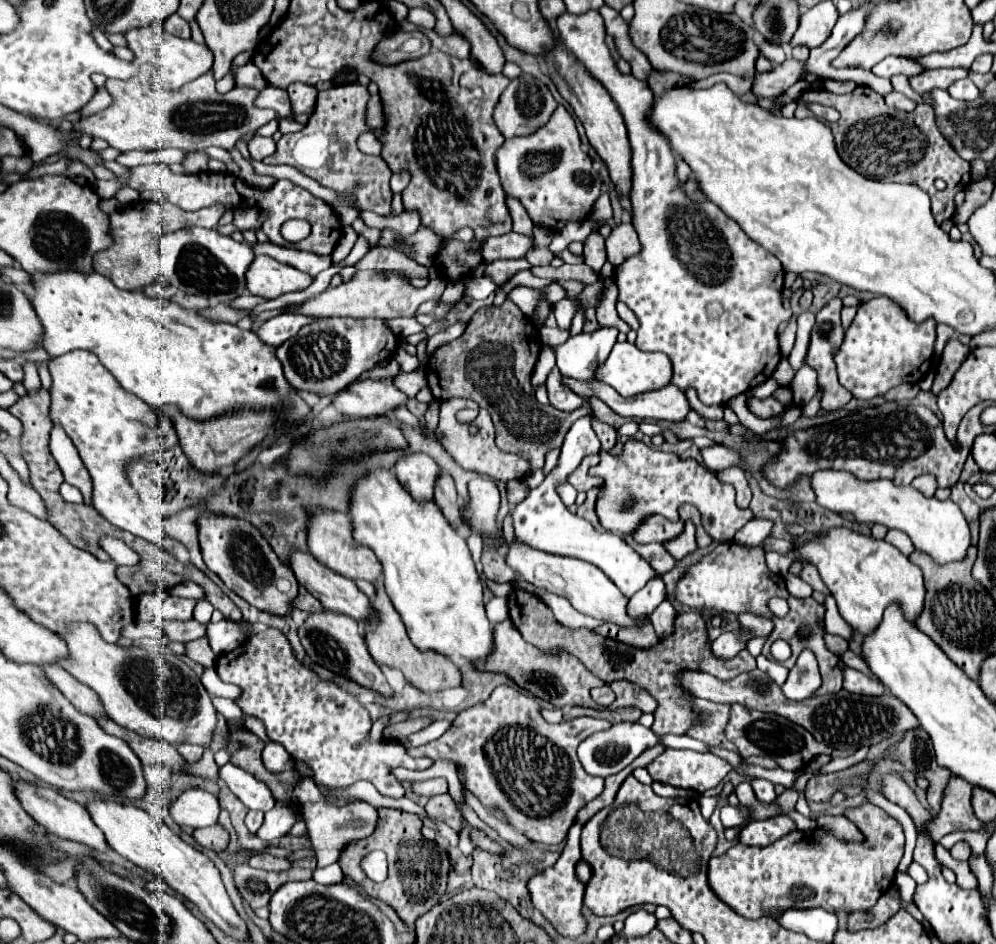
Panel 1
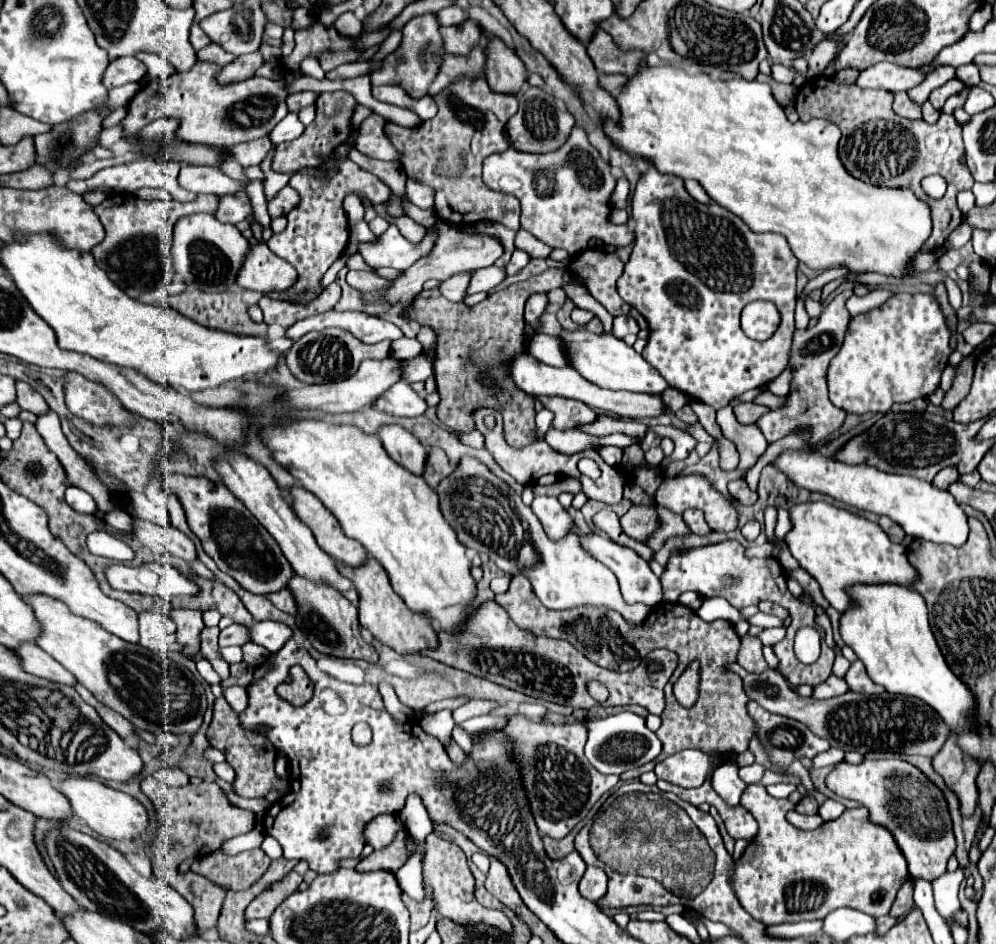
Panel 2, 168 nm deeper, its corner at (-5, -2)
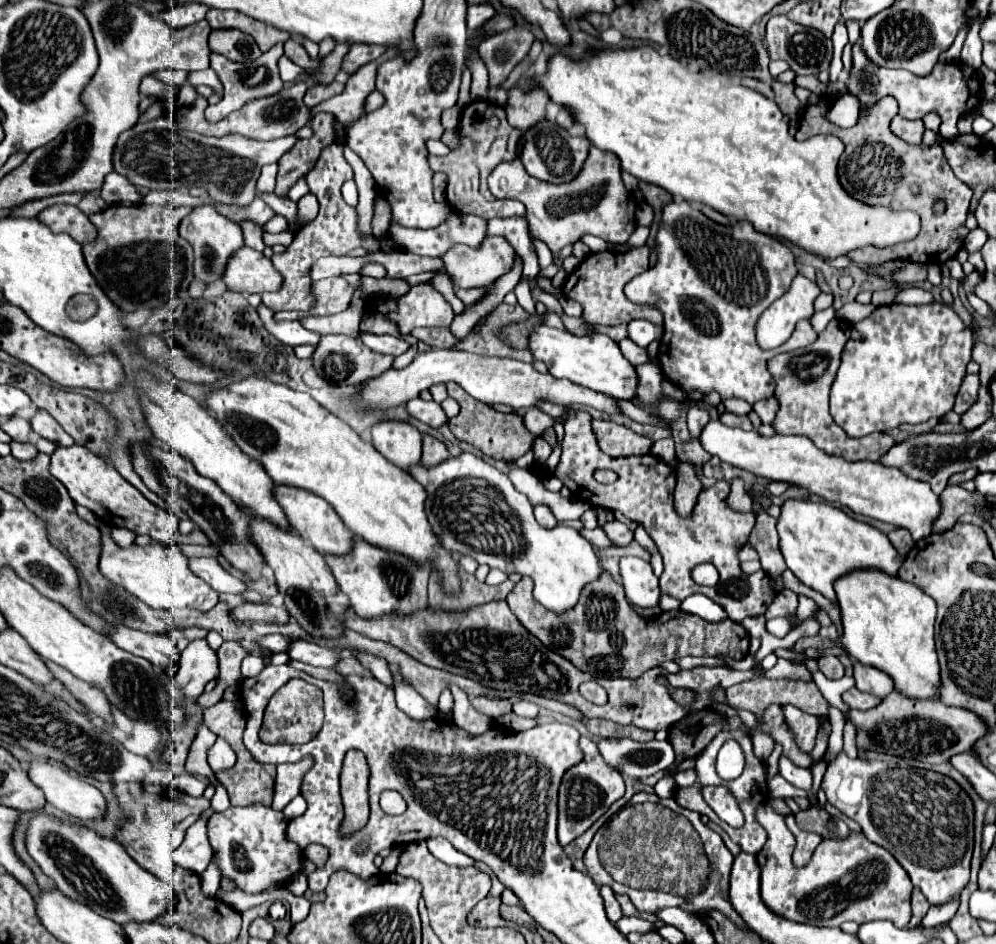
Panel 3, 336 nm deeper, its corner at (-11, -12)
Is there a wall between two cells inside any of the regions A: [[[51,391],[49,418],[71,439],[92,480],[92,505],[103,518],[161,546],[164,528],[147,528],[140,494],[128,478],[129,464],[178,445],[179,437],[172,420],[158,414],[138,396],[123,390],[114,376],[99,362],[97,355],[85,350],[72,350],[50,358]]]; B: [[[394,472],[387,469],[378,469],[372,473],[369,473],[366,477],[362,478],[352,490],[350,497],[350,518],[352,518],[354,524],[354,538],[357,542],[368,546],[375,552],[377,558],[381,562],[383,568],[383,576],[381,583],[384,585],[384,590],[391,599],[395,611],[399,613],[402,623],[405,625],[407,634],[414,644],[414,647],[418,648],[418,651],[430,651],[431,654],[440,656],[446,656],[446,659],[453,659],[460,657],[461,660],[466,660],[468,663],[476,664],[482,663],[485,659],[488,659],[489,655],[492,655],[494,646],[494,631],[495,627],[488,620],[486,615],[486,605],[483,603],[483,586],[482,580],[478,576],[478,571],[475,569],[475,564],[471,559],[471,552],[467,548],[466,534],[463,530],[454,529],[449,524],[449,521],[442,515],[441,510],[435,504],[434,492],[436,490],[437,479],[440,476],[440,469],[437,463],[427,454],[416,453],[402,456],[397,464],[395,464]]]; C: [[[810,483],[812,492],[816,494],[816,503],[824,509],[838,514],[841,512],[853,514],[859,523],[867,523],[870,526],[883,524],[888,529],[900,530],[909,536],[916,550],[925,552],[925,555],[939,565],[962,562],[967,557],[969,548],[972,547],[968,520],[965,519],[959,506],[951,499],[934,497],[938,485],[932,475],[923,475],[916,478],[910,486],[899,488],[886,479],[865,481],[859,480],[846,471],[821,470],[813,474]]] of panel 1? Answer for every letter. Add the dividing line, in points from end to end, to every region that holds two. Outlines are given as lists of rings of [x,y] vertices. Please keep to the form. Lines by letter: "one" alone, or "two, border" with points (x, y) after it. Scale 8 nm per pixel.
A: one
B: two, border (393, 472), (400, 485), (414, 500), (418, 502), (434, 501)
C: two, border (910, 485), (926, 496), (933, 497)

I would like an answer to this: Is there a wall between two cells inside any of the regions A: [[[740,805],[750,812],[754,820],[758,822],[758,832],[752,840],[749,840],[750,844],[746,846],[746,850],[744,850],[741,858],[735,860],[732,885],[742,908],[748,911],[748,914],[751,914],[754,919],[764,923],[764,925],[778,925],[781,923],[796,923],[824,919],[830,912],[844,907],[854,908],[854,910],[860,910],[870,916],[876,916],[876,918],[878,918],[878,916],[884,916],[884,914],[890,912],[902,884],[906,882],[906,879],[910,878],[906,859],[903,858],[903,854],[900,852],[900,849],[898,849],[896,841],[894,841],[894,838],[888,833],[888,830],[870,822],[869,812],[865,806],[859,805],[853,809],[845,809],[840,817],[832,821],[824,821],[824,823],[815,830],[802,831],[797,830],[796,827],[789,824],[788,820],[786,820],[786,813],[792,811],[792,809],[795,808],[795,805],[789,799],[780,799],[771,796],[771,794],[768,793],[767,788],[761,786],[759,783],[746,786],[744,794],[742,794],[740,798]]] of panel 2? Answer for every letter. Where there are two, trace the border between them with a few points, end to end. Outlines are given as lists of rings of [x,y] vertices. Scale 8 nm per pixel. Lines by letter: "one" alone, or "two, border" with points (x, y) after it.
A: one

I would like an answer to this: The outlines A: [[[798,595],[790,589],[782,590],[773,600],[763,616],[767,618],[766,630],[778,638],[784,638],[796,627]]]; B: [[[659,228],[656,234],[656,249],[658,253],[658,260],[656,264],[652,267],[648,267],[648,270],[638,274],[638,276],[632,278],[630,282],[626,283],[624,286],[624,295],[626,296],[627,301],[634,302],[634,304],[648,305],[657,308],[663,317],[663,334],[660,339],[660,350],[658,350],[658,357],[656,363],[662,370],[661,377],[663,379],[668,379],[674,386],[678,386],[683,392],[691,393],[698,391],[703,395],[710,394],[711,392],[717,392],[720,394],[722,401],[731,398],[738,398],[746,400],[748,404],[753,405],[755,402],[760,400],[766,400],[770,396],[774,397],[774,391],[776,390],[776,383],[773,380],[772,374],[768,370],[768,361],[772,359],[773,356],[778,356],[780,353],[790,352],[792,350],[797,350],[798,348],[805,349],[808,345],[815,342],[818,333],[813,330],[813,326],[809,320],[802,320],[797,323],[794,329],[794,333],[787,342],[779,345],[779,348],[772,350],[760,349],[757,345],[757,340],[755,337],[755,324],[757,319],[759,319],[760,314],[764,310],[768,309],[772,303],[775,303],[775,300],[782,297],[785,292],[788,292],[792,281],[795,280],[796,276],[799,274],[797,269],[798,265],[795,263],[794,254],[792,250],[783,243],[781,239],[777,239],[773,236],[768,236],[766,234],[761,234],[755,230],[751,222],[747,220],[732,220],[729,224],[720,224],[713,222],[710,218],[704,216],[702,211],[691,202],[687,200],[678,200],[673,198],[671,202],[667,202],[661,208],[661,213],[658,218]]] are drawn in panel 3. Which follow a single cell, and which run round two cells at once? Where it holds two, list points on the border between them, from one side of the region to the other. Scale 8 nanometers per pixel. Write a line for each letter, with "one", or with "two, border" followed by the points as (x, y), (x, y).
A: two, border (767, 620), (776, 616), (782, 616), (791, 627)
B: one

